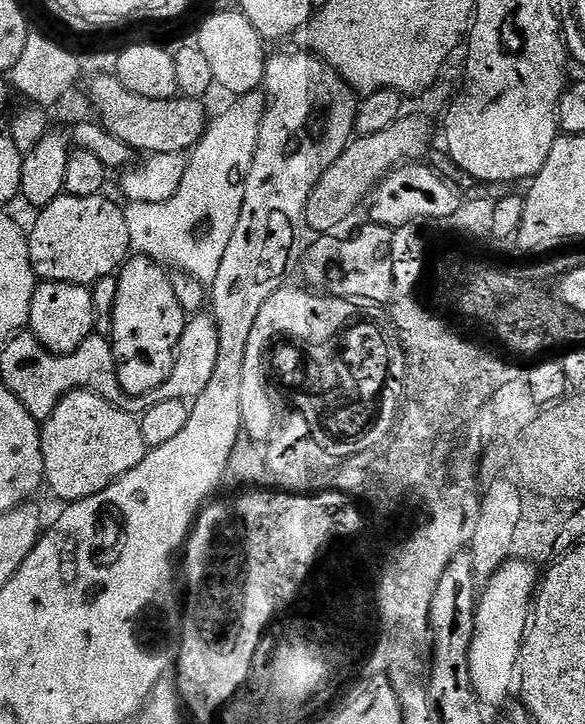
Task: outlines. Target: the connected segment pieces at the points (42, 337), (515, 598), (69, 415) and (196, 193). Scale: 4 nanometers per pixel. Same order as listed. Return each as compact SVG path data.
M53 280L37 283L34 298L30 302L28 328L38 338L40 345L56 356L65 356L78 350L78 346L82 346L82 342L86 342L86 338L96 332L96 311L91 287Z
M515 558L509 559L492 577L488 578L479 593L474 638L470 646L470 678L481 705L489 706L488 704L500 703L503 705L509 699L508 691L512 688L512 679L515 676L517 679L518 665L522 660L524 634L528 630L535 594L536 589L532 586L532 571L526 567L524 560Z
M87 390L66 394L58 402L52 417L43 421L40 441L46 488L49 488L58 499L64 500L63 502L85 500L94 494L102 494L102 490L106 490L115 480L130 474L134 466L141 464L150 450L146 438L142 438L137 417L118 410L118 406L106 402L106 398Z
M257 90L237 96L231 102L233 104L221 116L216 116L213 120L211 117L207 121L202 138L187 157L188 165L182 174L182 182L169 200L153 204L129 203L124 208L126 230L130 230L133 253L147 256L155 264L190 274L206 286L211 285L214 278L218 278L218 266L222 266L226 246L230 246L230 238L234 238L234 226L238 226L238 214L242 214L242 202L246 198L246 178L250 174L250 166L254 166L266 97L263 91Z

